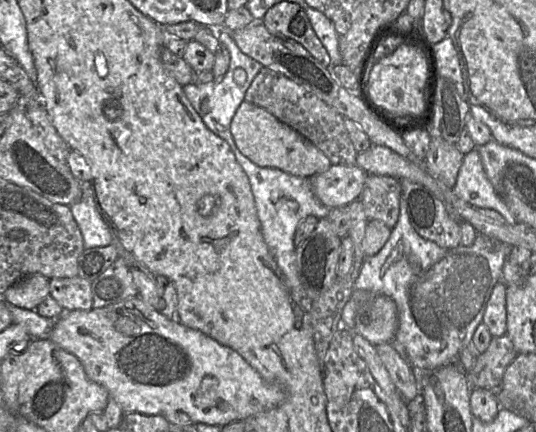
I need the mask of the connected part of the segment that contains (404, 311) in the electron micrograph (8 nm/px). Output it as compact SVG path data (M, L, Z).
M401 195L397 223L381 250L365 258L354 282L354 289L385 295L395 302L398 326L391 344L414 370L433 371L448 363L457 362L459 352L472 344L474 332L483 321L492 290L496 283L502 280L503 265L509 260L512 247L482 234L477 234L471 246L440 247L415 231L406 212L406 202Z

